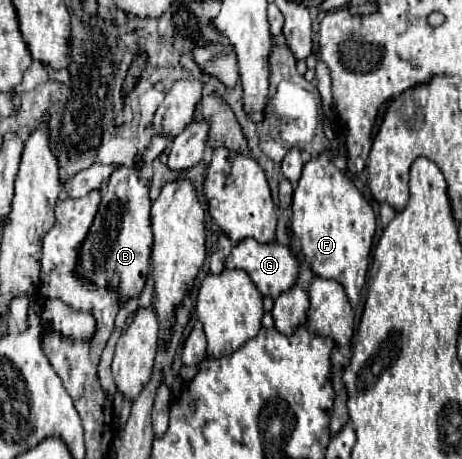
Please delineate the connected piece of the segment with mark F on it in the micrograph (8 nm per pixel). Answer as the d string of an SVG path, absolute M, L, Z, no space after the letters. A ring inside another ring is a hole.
M327 150L303 166L303 176L293 192L291 230L299 238L313 274L339 280L351 305L357 306L374 247L375 212L345 172L333 166L331 158L333 154Z

